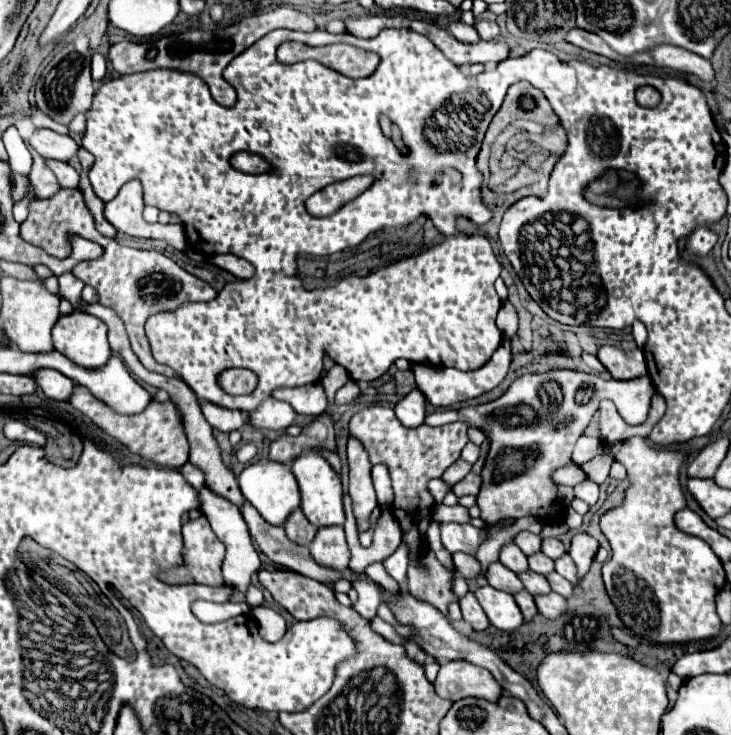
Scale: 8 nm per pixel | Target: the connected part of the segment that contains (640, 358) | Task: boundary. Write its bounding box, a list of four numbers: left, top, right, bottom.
[598,345,648,379]

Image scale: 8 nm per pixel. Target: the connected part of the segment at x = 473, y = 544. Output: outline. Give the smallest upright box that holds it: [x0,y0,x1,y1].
[440,523,480,555]

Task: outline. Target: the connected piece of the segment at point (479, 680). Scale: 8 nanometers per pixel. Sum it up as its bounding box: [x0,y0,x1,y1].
[434,661,502,701]

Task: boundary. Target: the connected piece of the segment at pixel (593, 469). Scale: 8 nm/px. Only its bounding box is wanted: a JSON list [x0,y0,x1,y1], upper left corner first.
[582,457,610,485]

